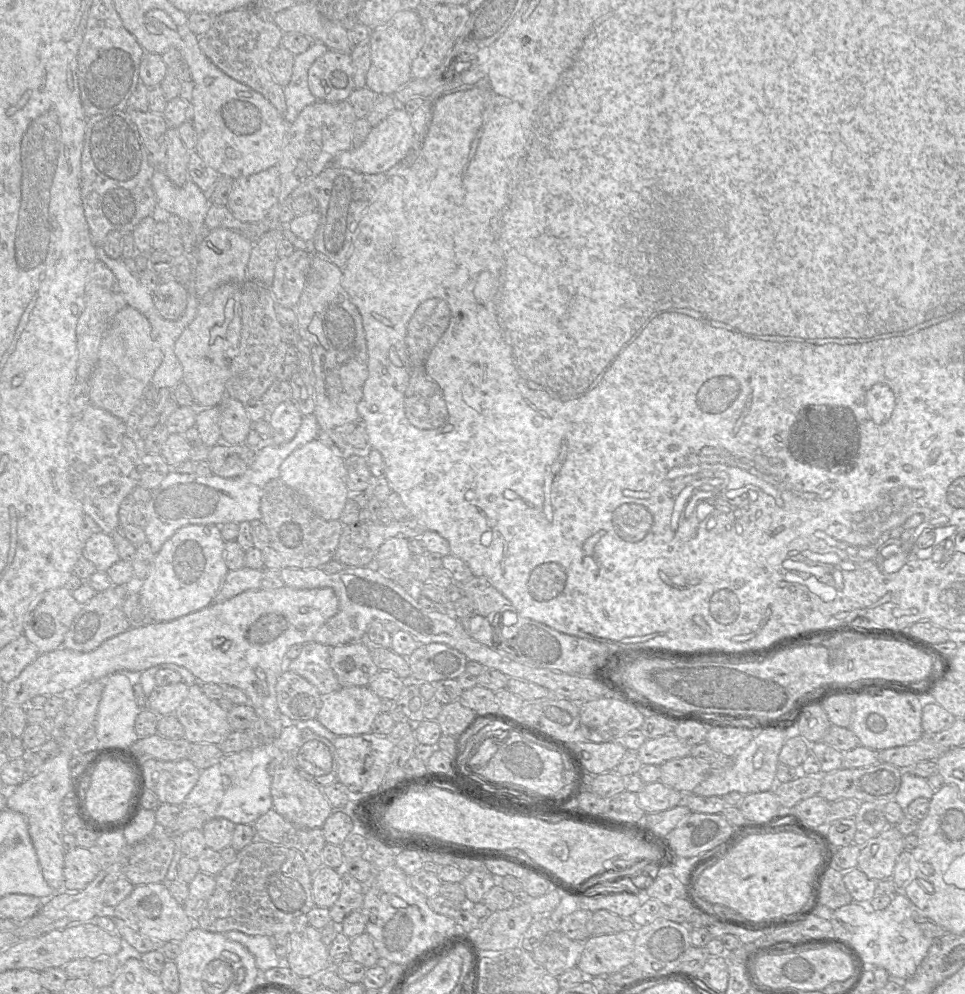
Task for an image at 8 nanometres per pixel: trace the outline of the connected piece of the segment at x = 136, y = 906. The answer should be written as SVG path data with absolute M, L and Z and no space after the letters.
M176 844L176 850L166 875L166 881L135 886L133 892L114 908L114 916L122 919L129 927L141 935L156 938L165 943L180 943L196 926L196 922L186 914L183 905L171 896L166 885L166 882L171 882L177 878L178 864L182 856L183 854Z

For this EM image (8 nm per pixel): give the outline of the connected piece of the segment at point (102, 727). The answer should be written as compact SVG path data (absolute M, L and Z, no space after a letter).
M120 671L107 676L104 679L104 687L95 720L95 730L98 739L98 748L131 747L139 739L135 731L135 720L142 710L138 705L134 694L134 675L127 671Z

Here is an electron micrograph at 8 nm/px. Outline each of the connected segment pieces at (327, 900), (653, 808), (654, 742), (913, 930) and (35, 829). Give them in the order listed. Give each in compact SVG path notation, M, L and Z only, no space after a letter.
M322 866L312 876L312 896L317 907L330 909L338 900L341 889L341 871Z
M657 781L655 783L646 784L644 786L644 788L640 792L637 793L638 805L646 812L646 814L658 813L658 812L672 809L672 808L678 806L683 798L683 794L694 794L694 793L681 793L669 786L666 786L663 783Z
M674 733L647 739L637 753L643 765L661 766L667 761L690 756L692 747L682 742Z
M899 891L891 903L883 910L874 910L870 902L852 902L830 913L830 922L833 936L825 936L832 940L844 943L848 946L868 967L883 967L891 977L910 978L916 971L921 961L926 956L933 939L923 934L916 922L918 908Z
M60 751L48 759L33 775L27 777L15 789L7 793L6 807L25 816L31 841L35 848L42 874L54 891L63 889L65 850L62 844L65 816L61 811L62 800L70 794L71 773L69 761L72 758L68 751Z

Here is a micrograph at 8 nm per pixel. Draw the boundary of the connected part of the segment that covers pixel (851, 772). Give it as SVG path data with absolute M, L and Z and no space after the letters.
M877 762L863 768L841 768L822 774L822 785L818 795L828 802L842 798L853 798L859 802L894 800L901 785L903 770L890 763Z

